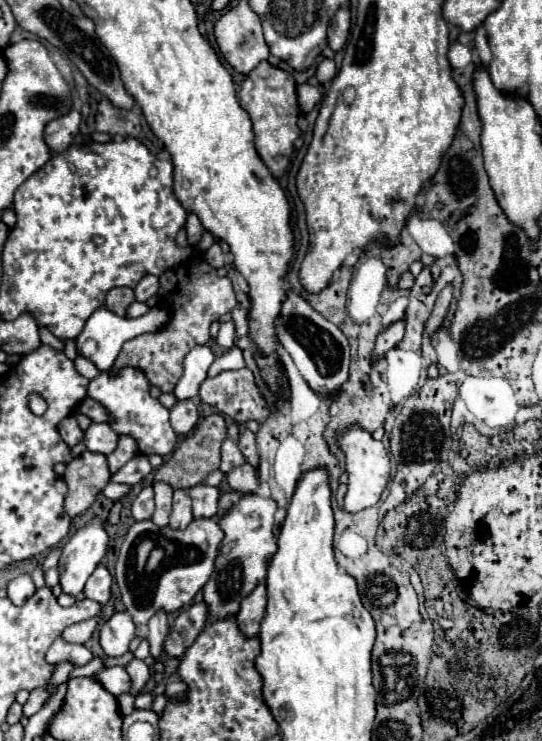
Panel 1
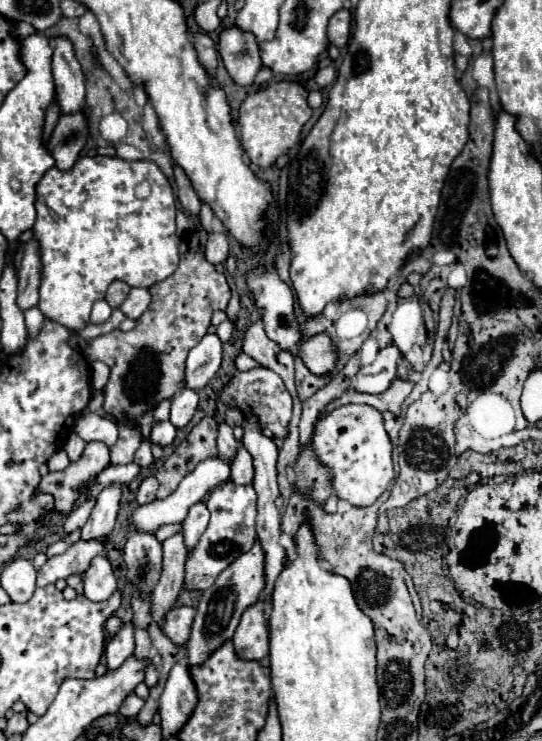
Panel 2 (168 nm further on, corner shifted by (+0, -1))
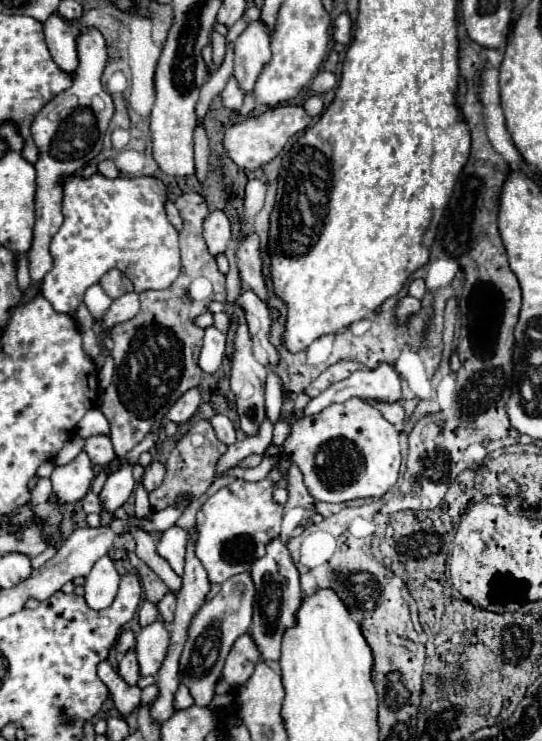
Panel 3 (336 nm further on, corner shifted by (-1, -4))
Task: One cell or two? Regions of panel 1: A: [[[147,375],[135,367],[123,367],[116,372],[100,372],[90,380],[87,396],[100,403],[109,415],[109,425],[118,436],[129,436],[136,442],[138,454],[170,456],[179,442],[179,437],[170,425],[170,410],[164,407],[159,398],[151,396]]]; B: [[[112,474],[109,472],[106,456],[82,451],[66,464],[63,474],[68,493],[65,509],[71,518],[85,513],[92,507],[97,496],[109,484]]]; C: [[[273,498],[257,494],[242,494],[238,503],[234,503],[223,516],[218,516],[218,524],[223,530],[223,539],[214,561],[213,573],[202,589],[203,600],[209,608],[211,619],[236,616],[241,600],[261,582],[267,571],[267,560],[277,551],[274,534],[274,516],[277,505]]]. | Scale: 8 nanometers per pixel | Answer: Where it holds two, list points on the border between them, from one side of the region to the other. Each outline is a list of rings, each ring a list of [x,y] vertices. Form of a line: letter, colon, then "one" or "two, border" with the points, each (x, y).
A: one
B: one
C: one

